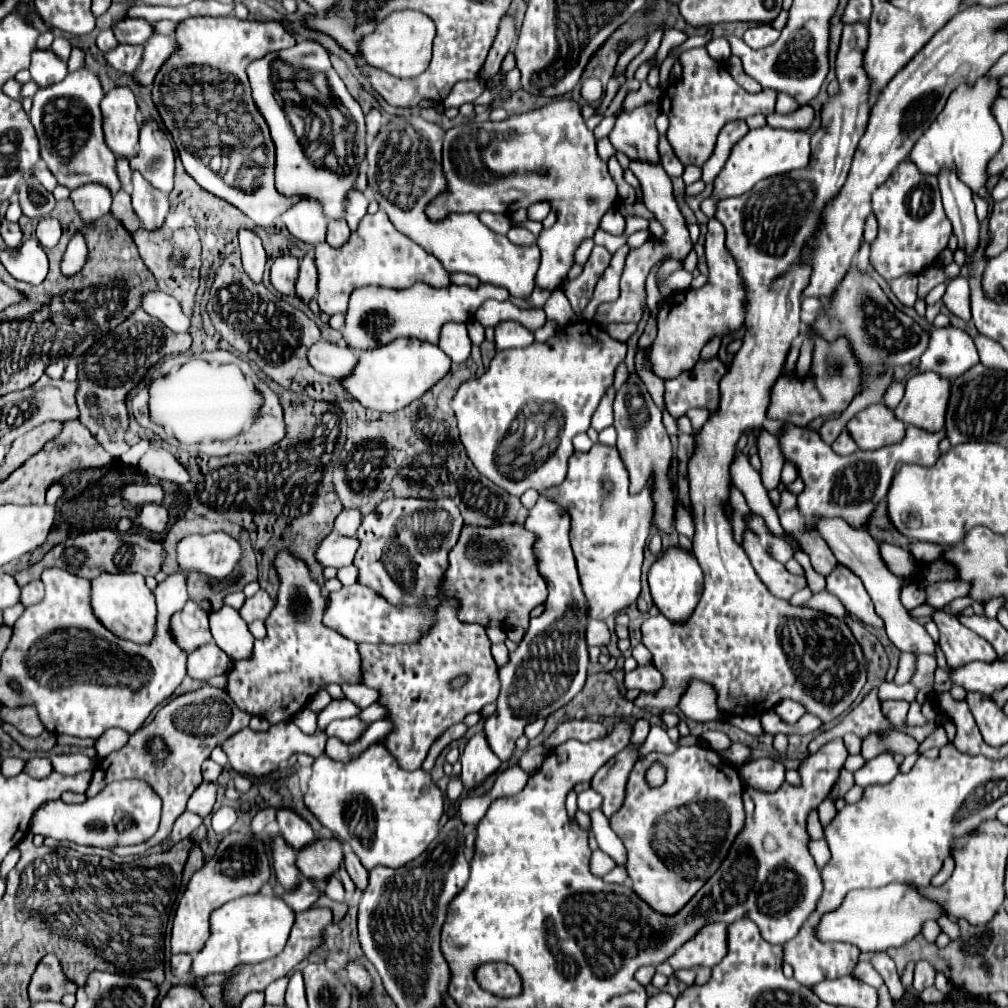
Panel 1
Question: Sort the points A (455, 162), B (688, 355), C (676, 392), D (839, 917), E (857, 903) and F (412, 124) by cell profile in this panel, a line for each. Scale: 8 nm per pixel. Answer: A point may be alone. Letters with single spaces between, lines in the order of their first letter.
A
B
C
D E
F

